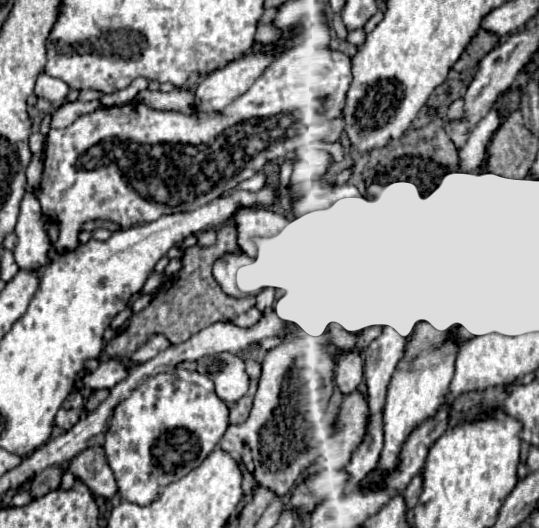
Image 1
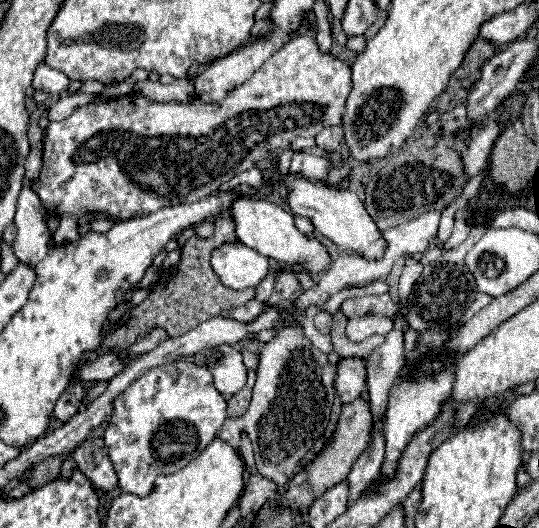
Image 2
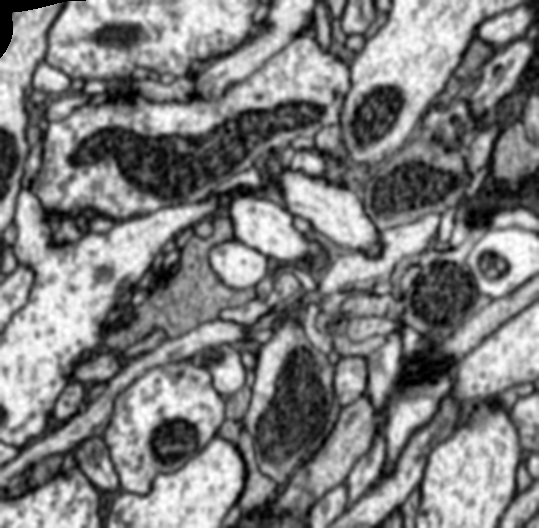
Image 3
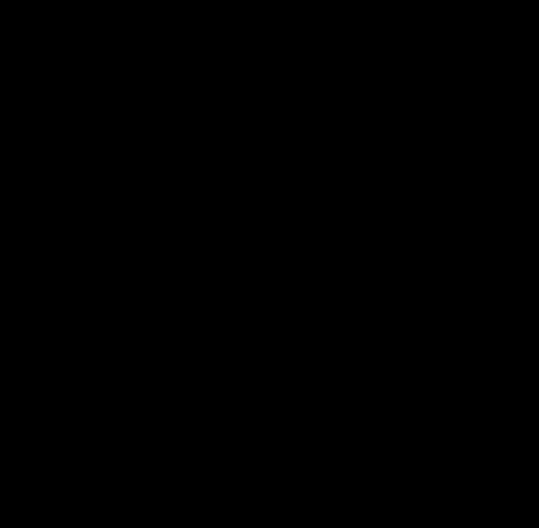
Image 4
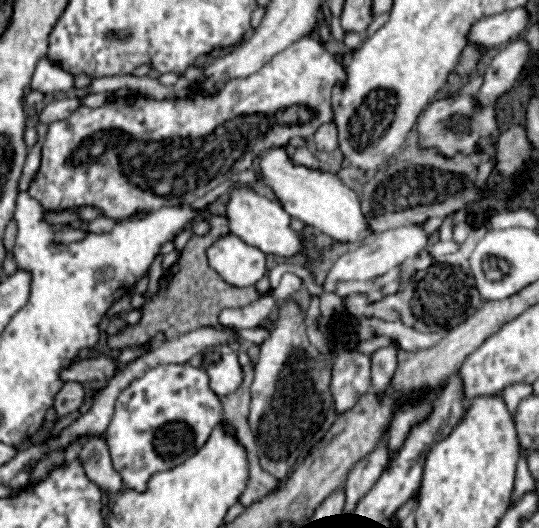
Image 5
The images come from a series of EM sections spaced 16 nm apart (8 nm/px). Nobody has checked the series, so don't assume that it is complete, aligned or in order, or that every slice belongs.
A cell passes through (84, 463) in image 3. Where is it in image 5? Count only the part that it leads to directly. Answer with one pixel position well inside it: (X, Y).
(98, 464)

